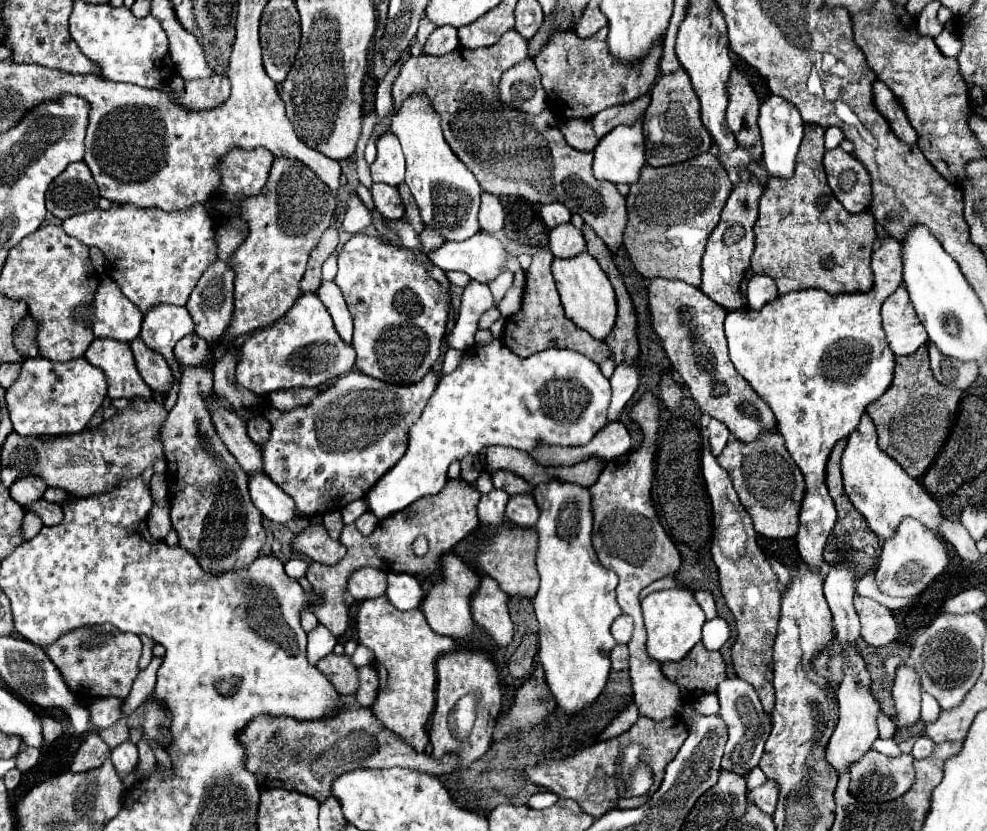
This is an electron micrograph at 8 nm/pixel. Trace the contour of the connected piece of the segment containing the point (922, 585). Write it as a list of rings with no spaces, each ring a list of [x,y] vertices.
[[[906,517],[898,525],[894,537],[886,539],[882,545],[880,563],[876,569],[876,583],[884,593],[892,597],[916,597],[928,587],[932,579],[936,579],[946,569],[948,563],[950,553],[946,549],[946,541],[920,521]]]

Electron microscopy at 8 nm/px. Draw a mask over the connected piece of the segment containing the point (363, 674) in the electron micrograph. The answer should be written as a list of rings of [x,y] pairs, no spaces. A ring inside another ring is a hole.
[[[372,665],[360,667],[360,687],[356,691],[356,701],[362,707],[372,707],[378,693],[378,675]]]

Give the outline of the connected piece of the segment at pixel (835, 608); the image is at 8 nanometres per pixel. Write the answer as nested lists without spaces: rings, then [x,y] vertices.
[[[836,565],[830,569],[824,581],[824,597],[832,611],[836,641],[840,645],[856,647],[860,635],[860,621],[854,609],[854,573],[848,565]]]

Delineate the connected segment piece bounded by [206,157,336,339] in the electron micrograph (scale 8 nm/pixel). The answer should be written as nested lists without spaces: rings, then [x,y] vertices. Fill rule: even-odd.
[[[274,157],[266,187],[258,195],[238,199],[234,203],[222,201],[206,203],[206,211],[210,215],[224,213],[232,215],[236,207],[236,215],[246,221],[250,233],[244,239],[242,247],[238,247],[230,255],[230,269],[234,271],[234,319],[228,329],[228,339],[236,339],[250,331],[268,327],[276,323],[286,311],[294,305],[300,291],[300,279],[306,269],[306,261],[310,251],[318,245],[318,239],[332,223],[332,211],[336,207],[334,195],[326,183],[314,175],[310,167],[304,167],[302,161]]]

